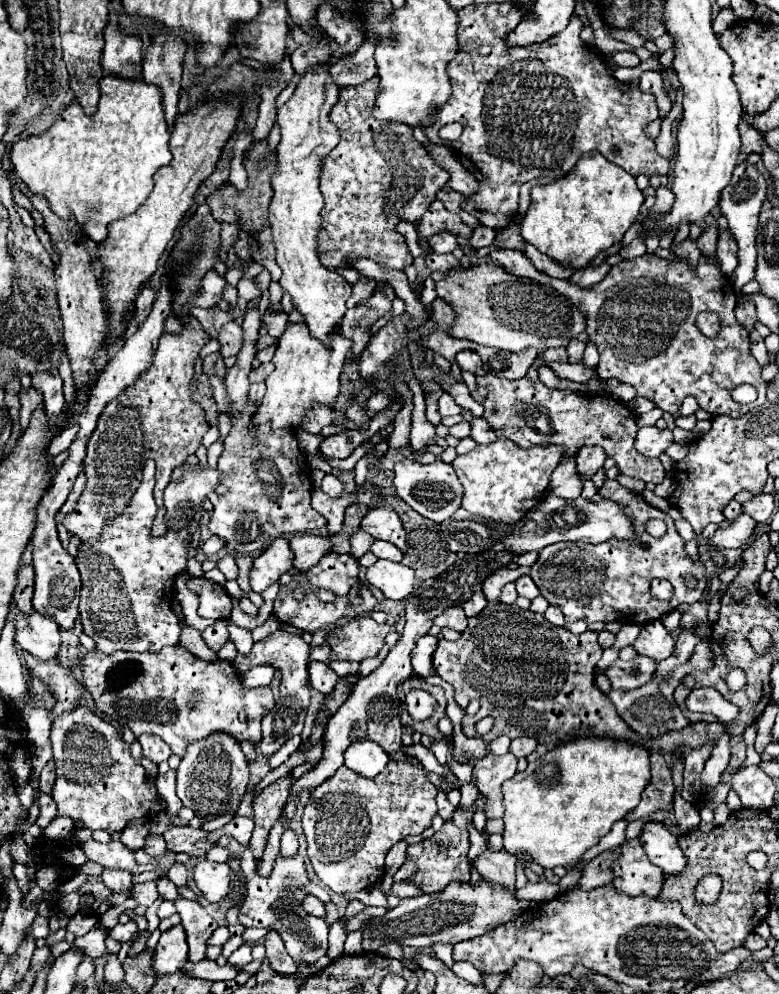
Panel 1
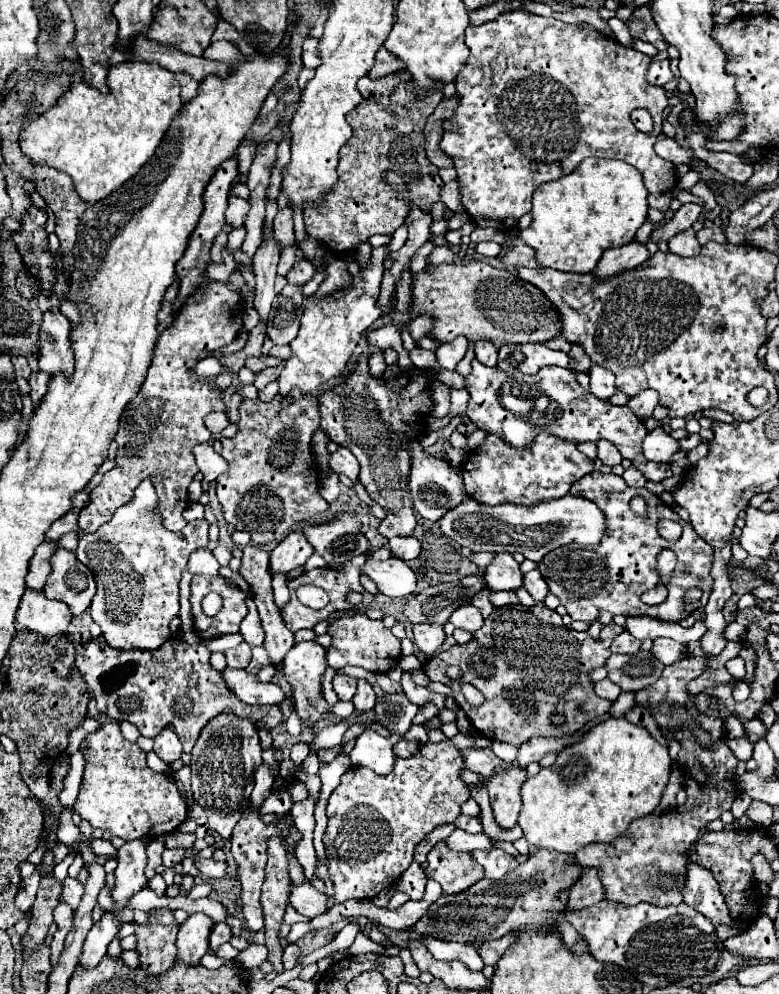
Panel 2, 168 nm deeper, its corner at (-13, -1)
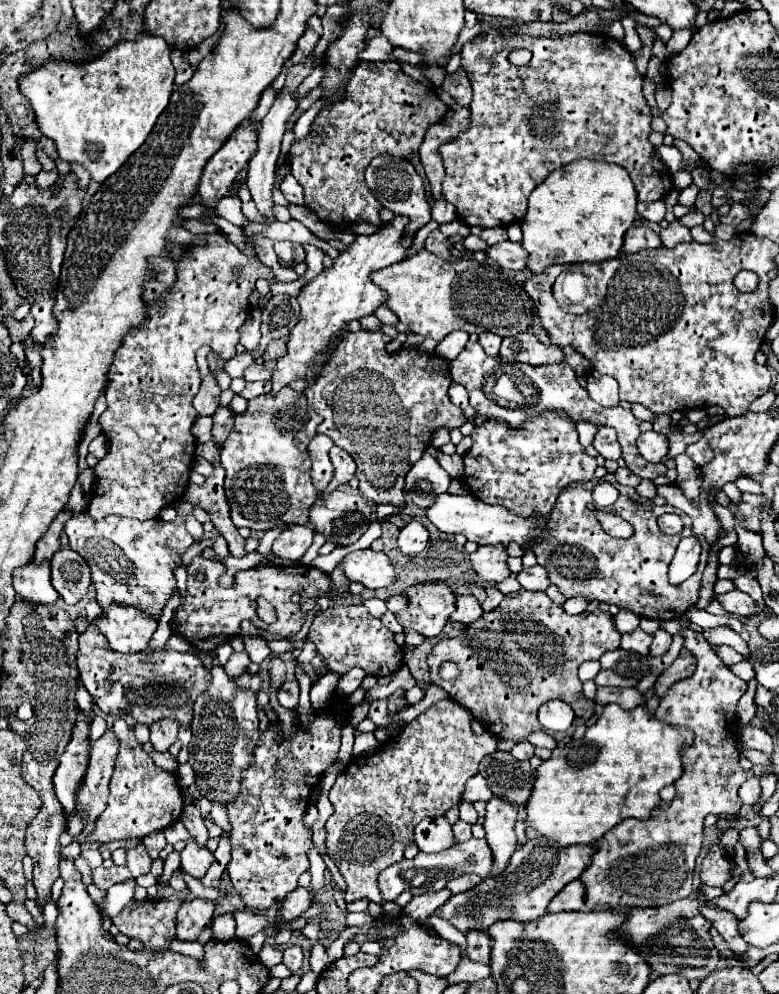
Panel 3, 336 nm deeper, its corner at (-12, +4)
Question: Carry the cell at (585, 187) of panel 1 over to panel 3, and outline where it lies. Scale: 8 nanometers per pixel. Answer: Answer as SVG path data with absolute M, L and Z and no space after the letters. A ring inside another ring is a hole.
M576 160L574 164L568 164L570 172L566 170L554 170L544 184L540 184L530 200L528 200L528 212L520 222L522 228L522 246L528 252L526 268L532 274L544 272L552 264L576 264L576 262L602 262L616 258L620 254L624 234L636 220L636 204L638 196L634 190L634 184L624 168L618 164L608 164L600 160Z

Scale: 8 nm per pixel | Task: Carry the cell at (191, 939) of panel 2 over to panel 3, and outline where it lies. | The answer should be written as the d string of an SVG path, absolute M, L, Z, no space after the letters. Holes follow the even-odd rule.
M202 898L186 900L178 910L176 938L178 940L196 940L198 934L212 924L214 906L216 906L214 900L202 900Z

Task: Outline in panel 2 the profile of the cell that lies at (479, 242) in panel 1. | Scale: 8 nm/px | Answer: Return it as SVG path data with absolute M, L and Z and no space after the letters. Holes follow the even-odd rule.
M483 241L483 243L477 243L475 251L481 253L481 255L485 255L485 257L497 257L499 251L501 251L501 245L493 243L493 241Z

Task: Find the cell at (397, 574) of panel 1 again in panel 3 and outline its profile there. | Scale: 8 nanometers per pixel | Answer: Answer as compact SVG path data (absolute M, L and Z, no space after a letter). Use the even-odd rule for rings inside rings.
M372 548L350 552L340 562L348 580L360 582L366 588L384 588L396 580L396 570L384 552Z

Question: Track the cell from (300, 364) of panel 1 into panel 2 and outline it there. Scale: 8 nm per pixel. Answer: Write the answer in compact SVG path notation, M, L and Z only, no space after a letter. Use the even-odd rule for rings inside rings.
M385 247L373 249L371 265L367 269L361 269L361 273L353 277L355 285L353 289L345 291L343 299L335 301L333 297L323 297L321 301L315 301L315 299L303 301L301 329L299 329L299 335L291 341L291 357L285 361L285 367L277 379L279 395L283 399L295 387L303 395L309 395L329 379L335 379L345 373L347 361L351 359L361 335L369 329L373 321L377 321L383 313L387 313L387 309L377 307L385 257L387 257Z

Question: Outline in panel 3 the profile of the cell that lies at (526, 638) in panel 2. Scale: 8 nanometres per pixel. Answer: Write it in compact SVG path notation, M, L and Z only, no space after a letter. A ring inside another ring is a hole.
M520 590L514 594L504 596L500 606L492 612L486 612L480 616L480 620L472 622L470 626L464 628L454 638L444 638L440 640L430 656L428 656L428 666L430 666L430 676L432 682L448 692L452 700L462 704L466 710L476 716L476 720L492 732L496 738L520 738L526 740L528 734L534 730L544 730L542 724L538 722L538 708L548 702L548 700L564 700L566 704L572 706L576 718L574 726L570 726L566 732L548 732L554 740L564 740L566 736L572 736L576 726L588 724L592 718L592 708L594 702L586 700L582 694L582 682L578 678L578 666L586 660L598 660L604 652L620 648L620 632L614 626L612 614L604 614L602 610L596 612L582 612L578 616L570 616L562 610L562 606L554 604L546 592L530 592L530 590ZM444 662L454 662L460 668L458 678L454 680L444 680L440 678L440 666Z

